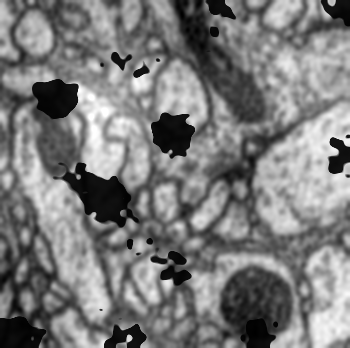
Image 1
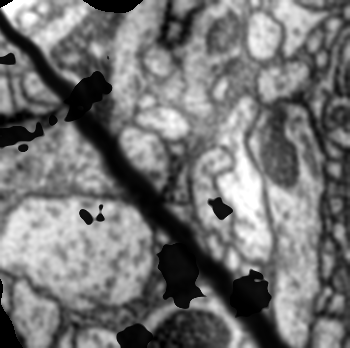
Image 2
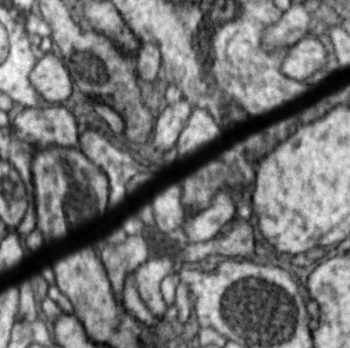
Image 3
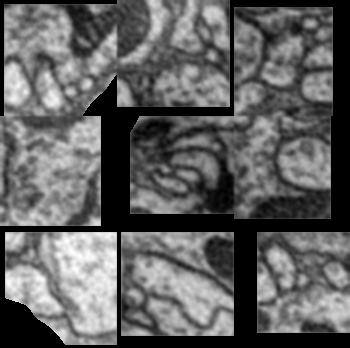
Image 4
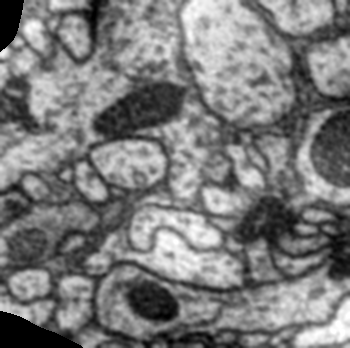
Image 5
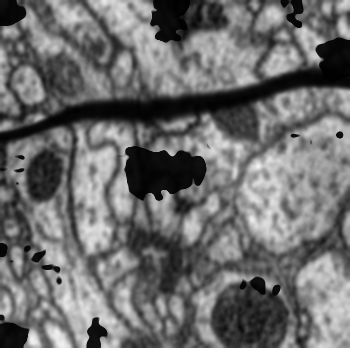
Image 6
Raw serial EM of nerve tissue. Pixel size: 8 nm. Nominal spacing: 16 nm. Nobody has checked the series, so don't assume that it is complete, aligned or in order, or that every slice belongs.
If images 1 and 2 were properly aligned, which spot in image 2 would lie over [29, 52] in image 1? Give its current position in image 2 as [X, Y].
[275, 51]

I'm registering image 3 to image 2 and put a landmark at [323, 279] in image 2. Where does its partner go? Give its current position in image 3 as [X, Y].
[53, 277]

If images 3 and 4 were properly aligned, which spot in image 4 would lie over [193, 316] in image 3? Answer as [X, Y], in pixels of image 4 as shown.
[151, 184]

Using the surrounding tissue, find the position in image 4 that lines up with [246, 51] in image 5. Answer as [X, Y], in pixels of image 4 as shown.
[82, 260]

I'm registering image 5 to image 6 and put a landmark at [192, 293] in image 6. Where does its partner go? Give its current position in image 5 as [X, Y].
[306, 195]

